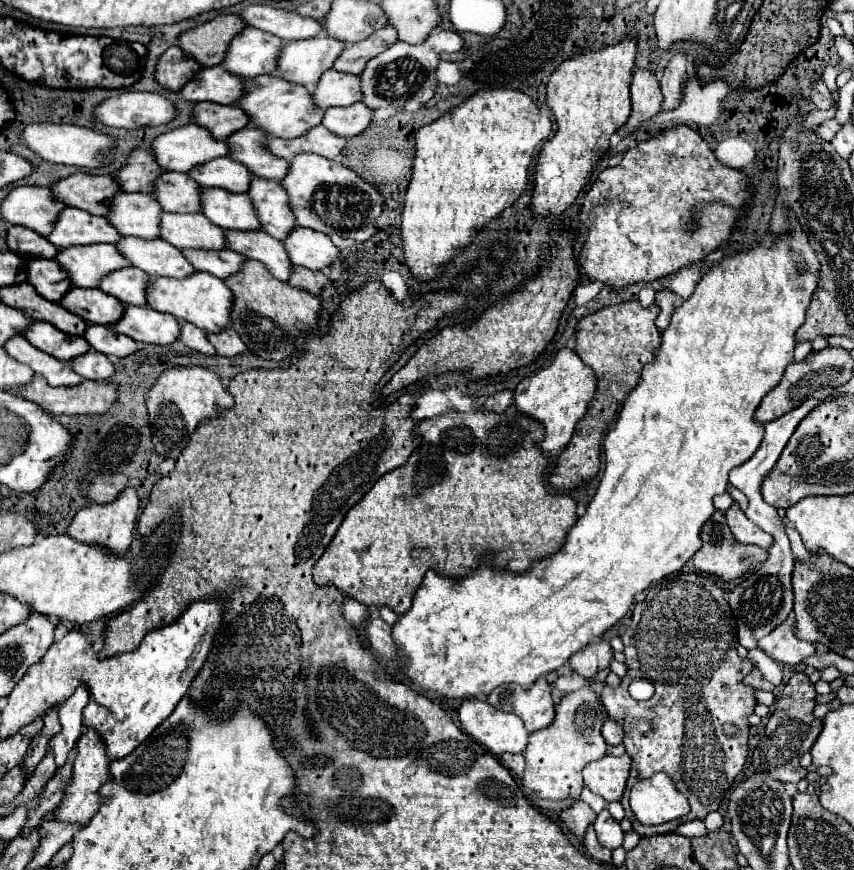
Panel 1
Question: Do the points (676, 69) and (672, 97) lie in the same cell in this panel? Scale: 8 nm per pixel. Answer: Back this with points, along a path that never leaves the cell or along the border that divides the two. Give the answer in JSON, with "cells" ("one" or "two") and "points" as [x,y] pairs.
{"cells":"one","points":[[672,83]]}

